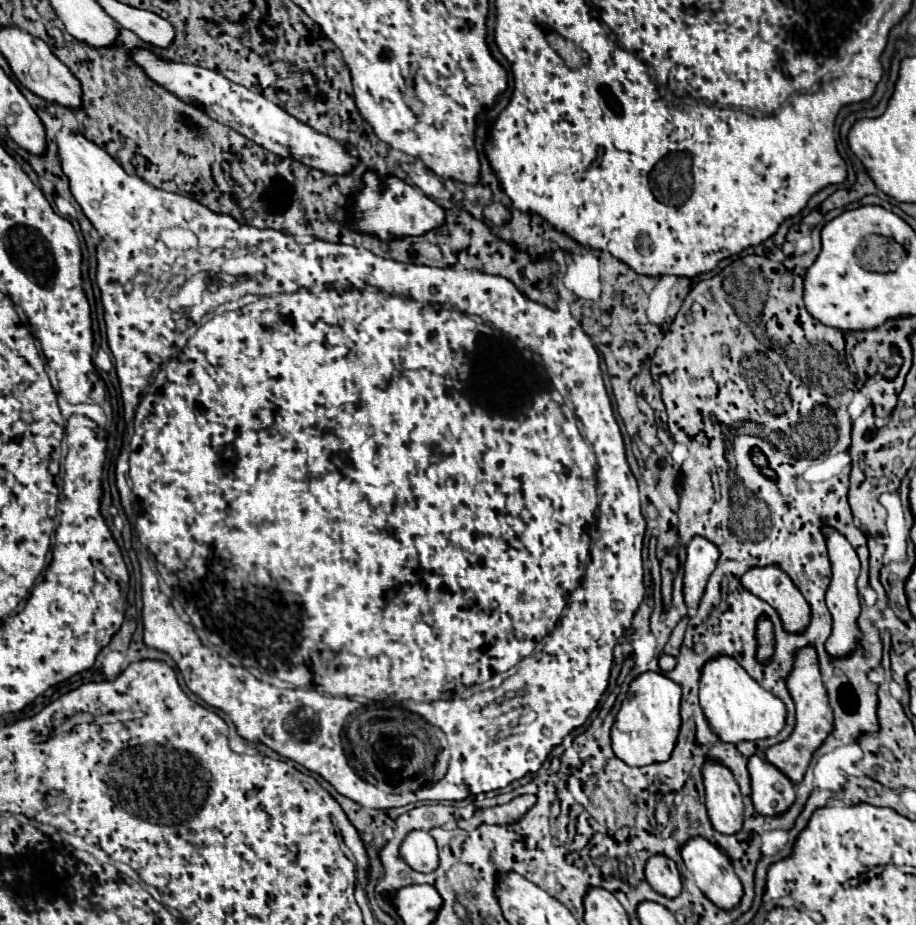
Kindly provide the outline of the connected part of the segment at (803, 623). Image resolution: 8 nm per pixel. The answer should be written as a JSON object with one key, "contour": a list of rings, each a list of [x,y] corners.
{"contour":[[[750,568],[742,576],[742,584],[780,614],[786,632],[804,632],[804,628],[810,624],[810,604],[780,568]]]}

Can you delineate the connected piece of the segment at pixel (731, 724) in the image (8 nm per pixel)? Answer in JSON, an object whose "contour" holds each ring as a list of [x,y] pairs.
{"contour":[[[730,656],[708,660],[700,678],[700,706],[710,728],[722,742],[744,742],[776,736],[786,724],[786,706],[772,692],[764,690],[748,672]]]}

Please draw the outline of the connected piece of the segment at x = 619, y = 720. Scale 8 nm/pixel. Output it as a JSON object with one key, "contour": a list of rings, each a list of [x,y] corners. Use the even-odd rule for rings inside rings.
{"contour":[[[644,672],[632,684],[612,726],[612,750],[628,766],[648,766],[670,758],[680,732],[682,688],[658,672]]]}

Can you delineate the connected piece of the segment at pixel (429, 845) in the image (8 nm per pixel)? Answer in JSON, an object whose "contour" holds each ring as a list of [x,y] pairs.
{"contour":[[[414,830],[400,846],[400,856],[418,872],[434,872],[440,864],[438,846],[428,832]]]}

